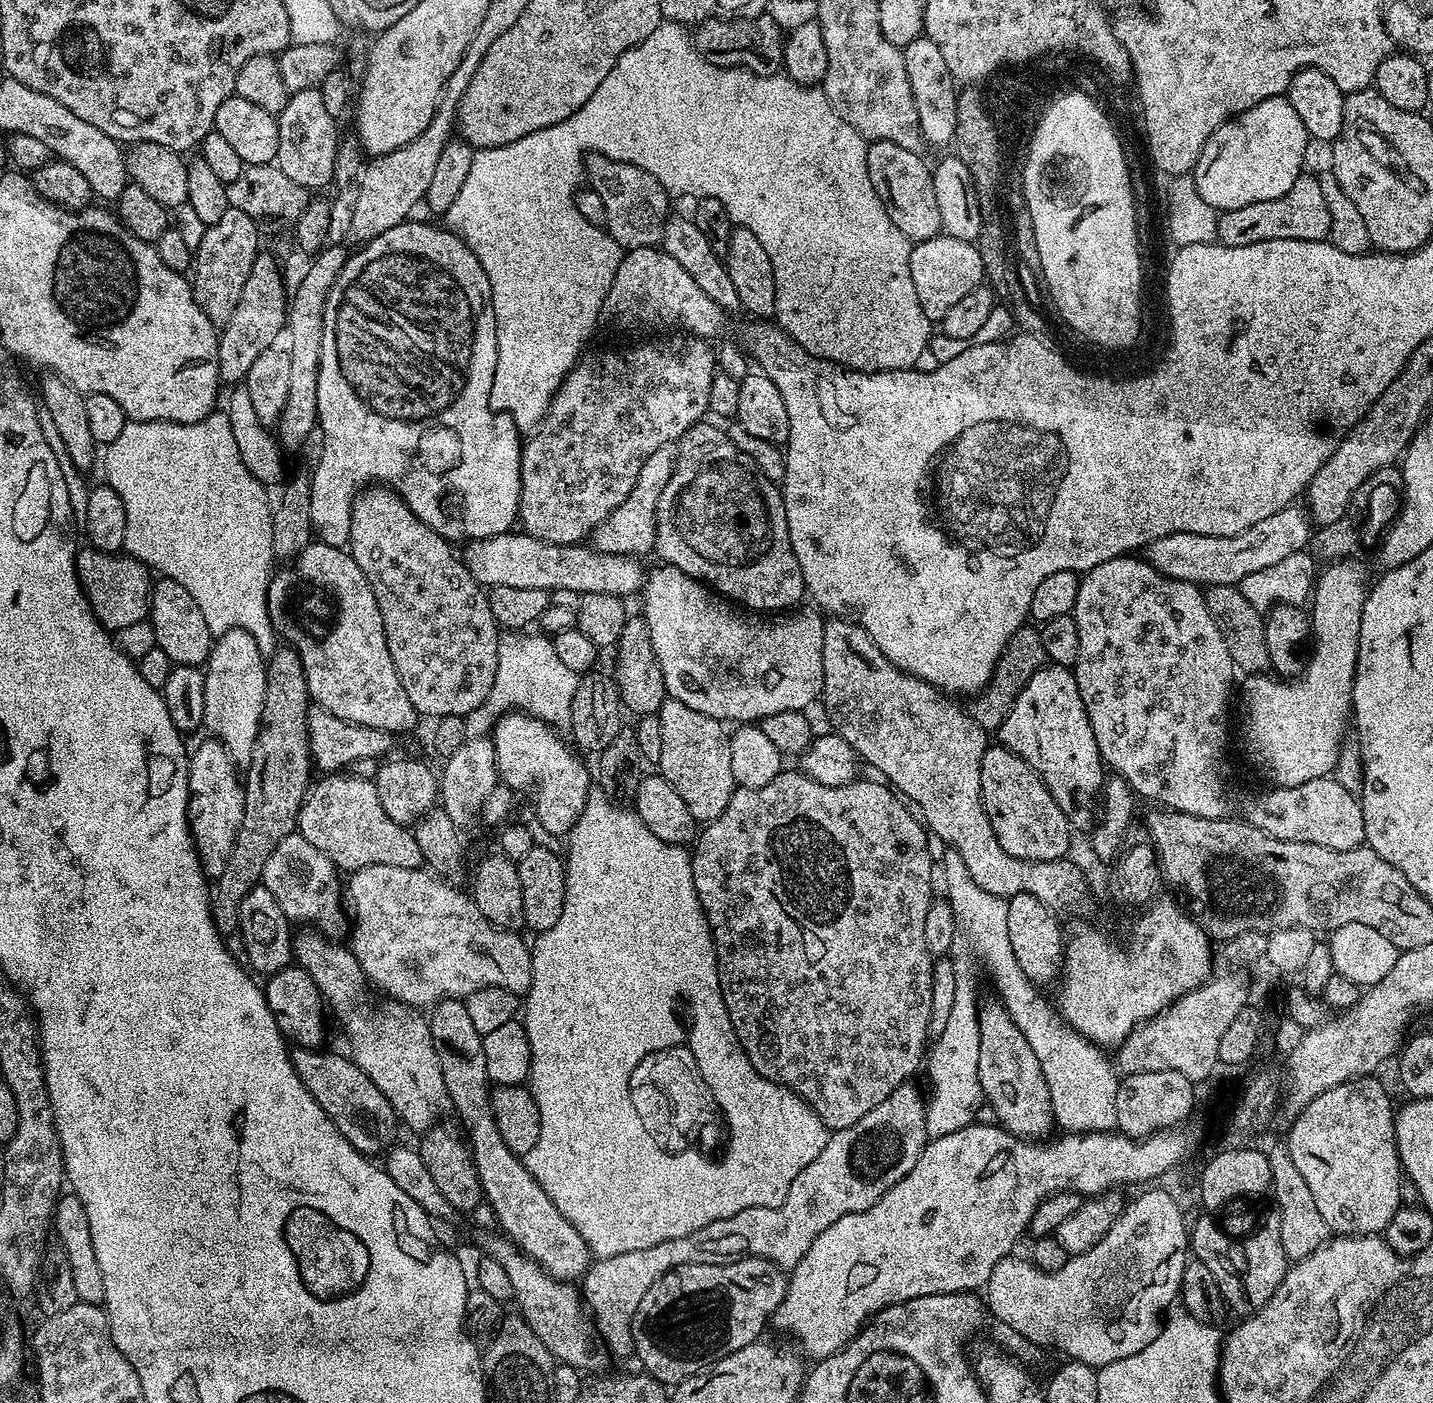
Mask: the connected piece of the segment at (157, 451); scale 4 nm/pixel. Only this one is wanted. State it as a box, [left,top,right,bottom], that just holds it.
[102,410,278,657]

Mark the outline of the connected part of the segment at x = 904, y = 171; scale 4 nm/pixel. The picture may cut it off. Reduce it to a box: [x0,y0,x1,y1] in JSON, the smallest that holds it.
[866,140,942,242]

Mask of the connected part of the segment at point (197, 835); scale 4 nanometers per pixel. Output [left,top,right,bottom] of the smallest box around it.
[188,738,244,877]

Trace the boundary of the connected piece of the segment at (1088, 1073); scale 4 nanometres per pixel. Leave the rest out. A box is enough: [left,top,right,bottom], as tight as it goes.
[926,850,1121,1137]

